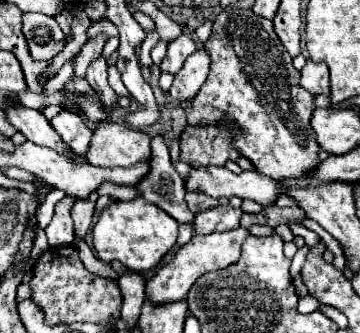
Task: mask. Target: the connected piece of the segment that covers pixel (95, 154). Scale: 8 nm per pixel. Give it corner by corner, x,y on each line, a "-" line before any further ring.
102,123
92,135
86,159
96,167
132,167
148,161
150,155
148,133
128,125

